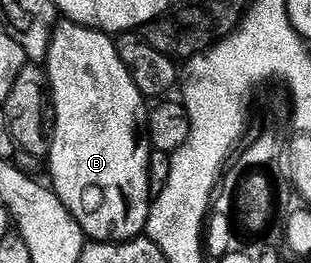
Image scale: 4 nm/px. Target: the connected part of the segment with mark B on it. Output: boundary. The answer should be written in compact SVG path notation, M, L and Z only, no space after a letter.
M61 20L53 32L53 43L49 49L47 59L47 73L49 89L53 95L53 141L49 144L47 170L53 173L52 189L56 190L59 200L75 216L75 220L83 228L86 239L95 242L132 242L134 238L142 237L149 225L149 207L151 195L149 192L149 155L151 147L147 141L146 131L143 129L143 119L147 114L147 99L135 86L131 72L120 59L118 43L103 30L92 30L90 26L81 26L77 22Z

